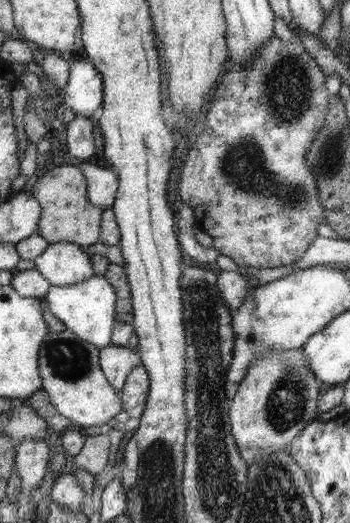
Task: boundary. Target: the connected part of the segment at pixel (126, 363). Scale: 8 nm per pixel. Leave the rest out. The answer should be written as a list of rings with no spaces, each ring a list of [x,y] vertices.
[[[111,344],[102,348],[100,352],[100,364],[105,376],[120,393],[129,377],[129,373],[141,364],[140,351],[129,346]]]

